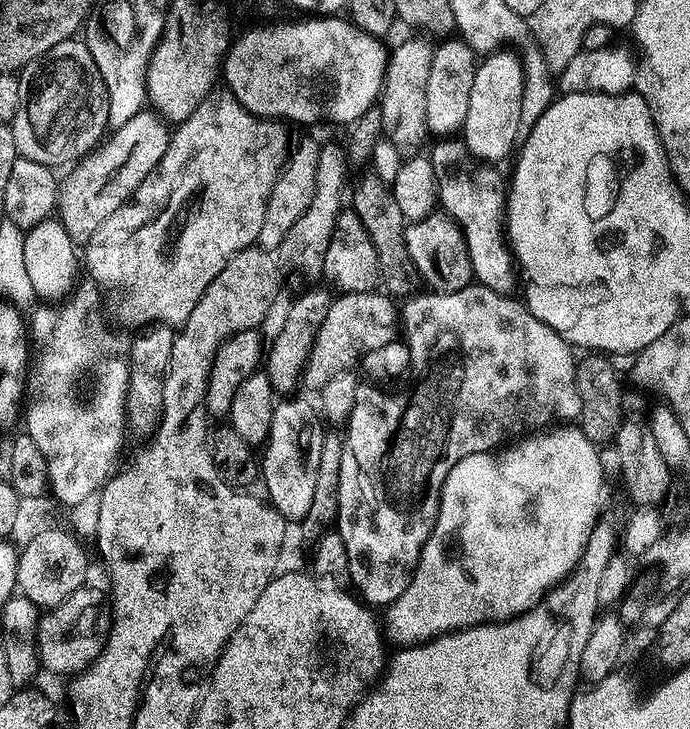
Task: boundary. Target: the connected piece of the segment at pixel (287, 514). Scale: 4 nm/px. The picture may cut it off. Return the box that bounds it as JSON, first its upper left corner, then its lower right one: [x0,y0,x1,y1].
[262,398,326,522]

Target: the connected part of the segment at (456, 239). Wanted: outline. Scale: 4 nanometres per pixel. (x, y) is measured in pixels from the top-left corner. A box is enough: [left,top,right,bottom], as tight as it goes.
[404,210,474,293]

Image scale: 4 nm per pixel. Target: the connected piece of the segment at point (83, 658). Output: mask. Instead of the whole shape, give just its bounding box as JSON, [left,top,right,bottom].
[36,587,110,678]

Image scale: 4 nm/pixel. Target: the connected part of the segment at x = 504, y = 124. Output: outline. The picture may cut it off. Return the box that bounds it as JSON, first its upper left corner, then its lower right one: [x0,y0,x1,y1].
[462,50,526,162]

